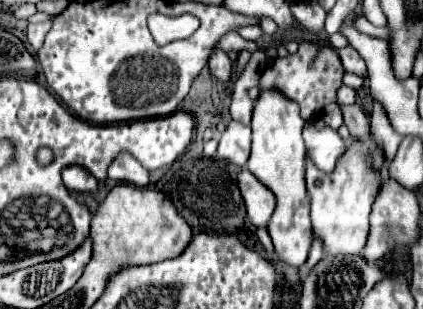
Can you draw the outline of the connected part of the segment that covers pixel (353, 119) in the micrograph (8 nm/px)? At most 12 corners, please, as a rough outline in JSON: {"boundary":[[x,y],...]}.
{"boundary":[[341,105],[351,137],[367,137],[369,117],[359,105]]}

